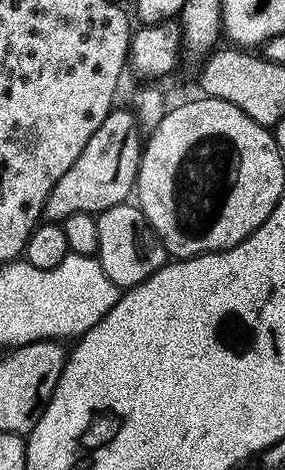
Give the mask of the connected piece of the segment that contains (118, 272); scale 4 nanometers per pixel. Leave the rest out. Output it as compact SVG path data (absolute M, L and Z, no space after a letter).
M126 202L106 208L97 214L97 258L105 274L120 289L127 289L141 283L168 260L165 245L147 223L137 204Z

